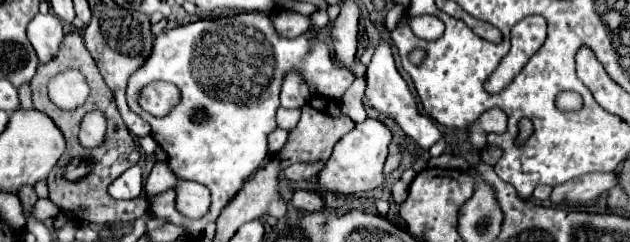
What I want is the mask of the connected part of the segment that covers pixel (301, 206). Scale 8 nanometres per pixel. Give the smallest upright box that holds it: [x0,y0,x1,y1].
[292,190,322,212]

